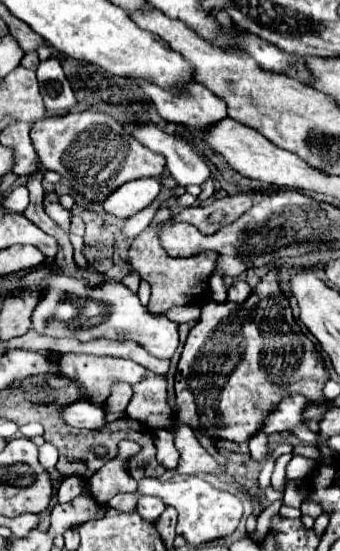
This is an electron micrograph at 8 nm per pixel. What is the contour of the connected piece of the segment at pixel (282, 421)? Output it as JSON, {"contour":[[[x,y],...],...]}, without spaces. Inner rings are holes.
{"contour":[[[299,395],[293,399],[293,397],[287,397],[285,401],[279,403],[279,407],[275,409],[275,413],[265,421],[263,425],[263,433],[271,435],[271,433],[283,433],[283,431],[293,431],[301,441],[305,443],[311,443],[311,439],[319,439],[319,435],[315,435],[313,431],[309,431],[303,423],[303,417],[301,417],[301,411],[305,409],[305,401],[299,403]]]}

